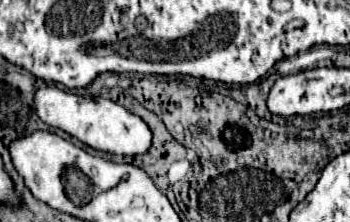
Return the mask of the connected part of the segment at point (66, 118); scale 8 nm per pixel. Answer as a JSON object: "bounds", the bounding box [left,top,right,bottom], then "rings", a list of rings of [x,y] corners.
{"bounds":[35,86,151,156],"rings":[[[43,86],[35,92],[35,112],[37,116],[53,126],[59,128],[73,138],[81,140],[83,144],[117,154],[117,156],[137,156],[145,154],[151,146],[151,130],[149,126],[129,110],[125,110],[121,104],[115,104],[107,98],[91,98],[91,96],[77,96],[65,90],[59,90],[57,86]]]}

